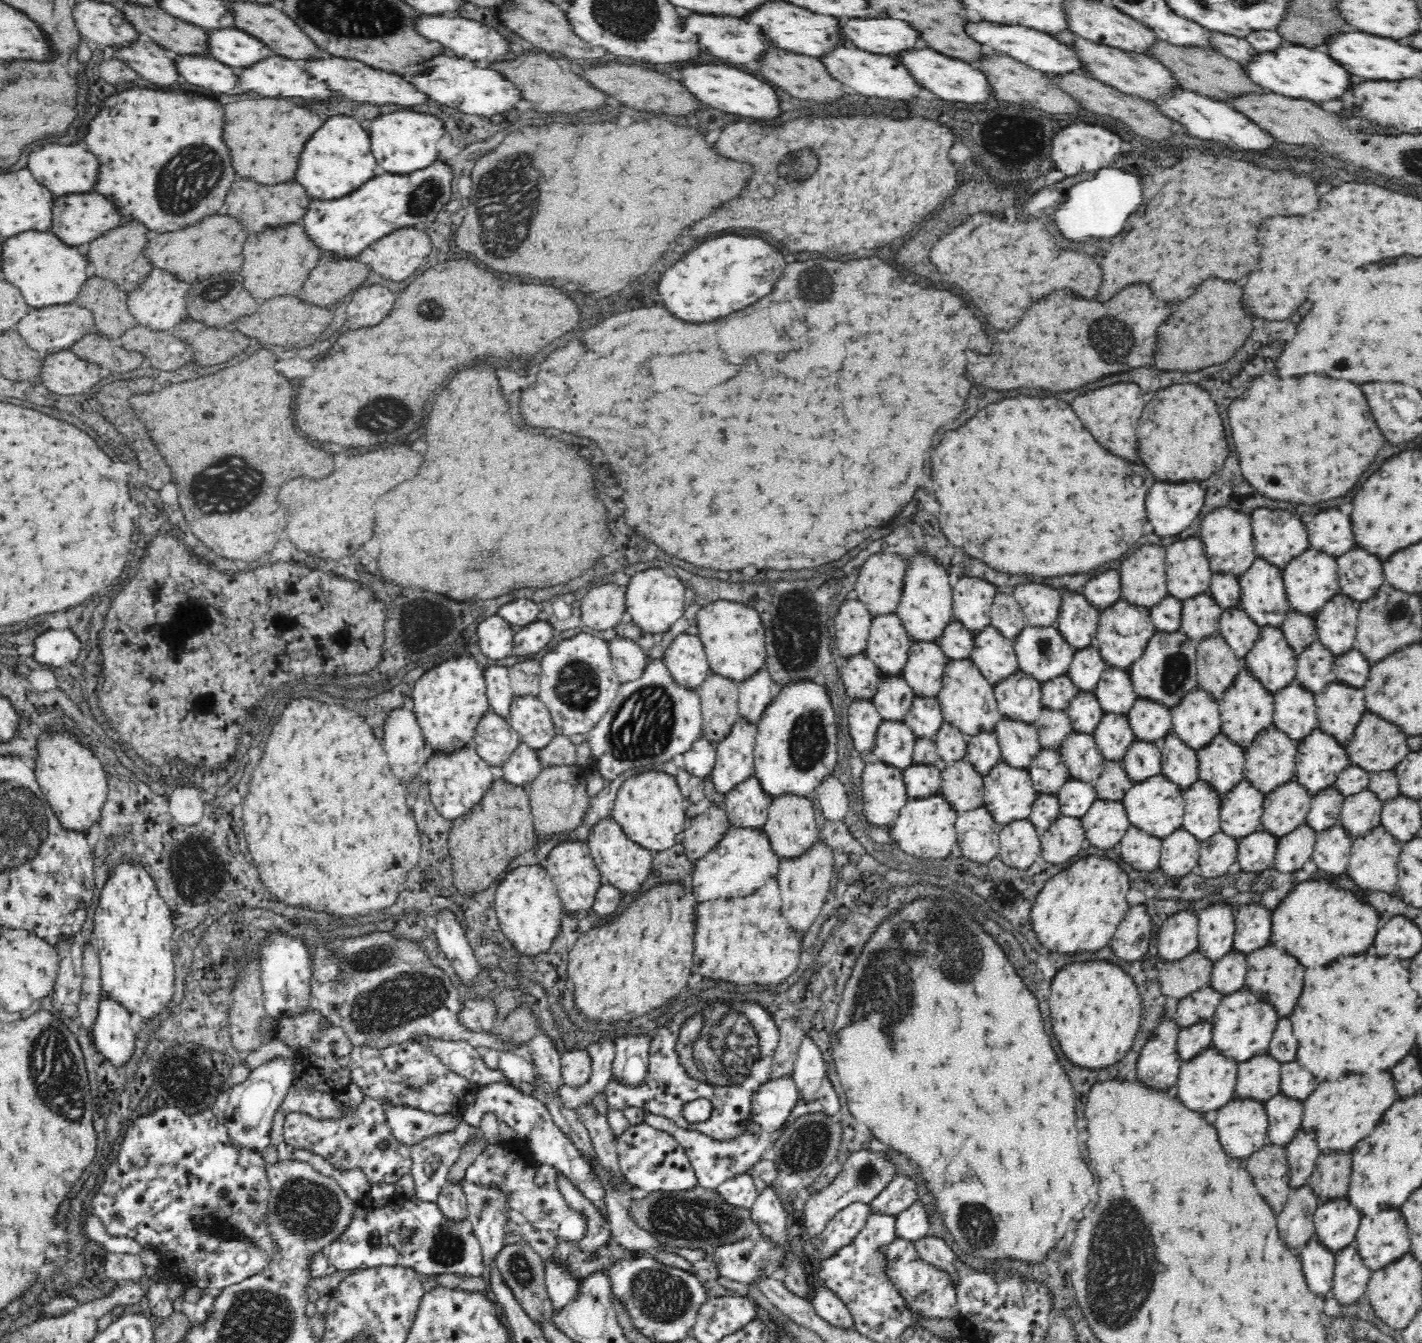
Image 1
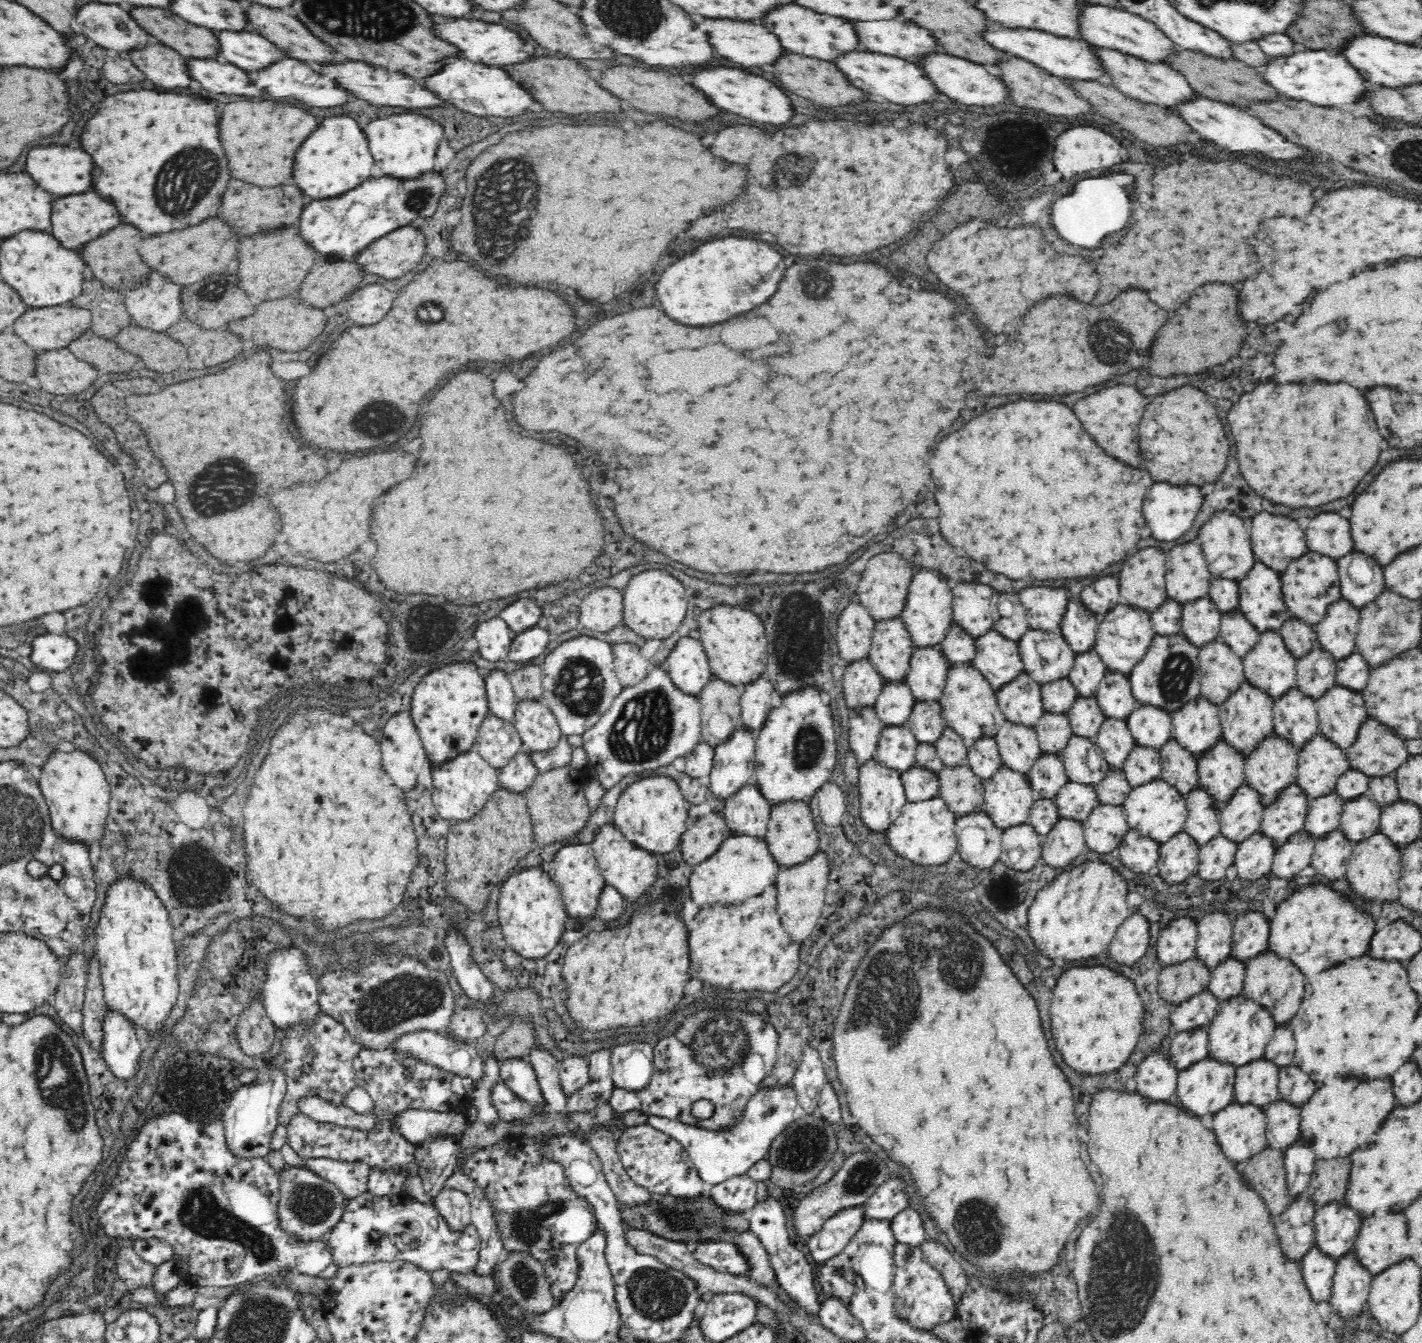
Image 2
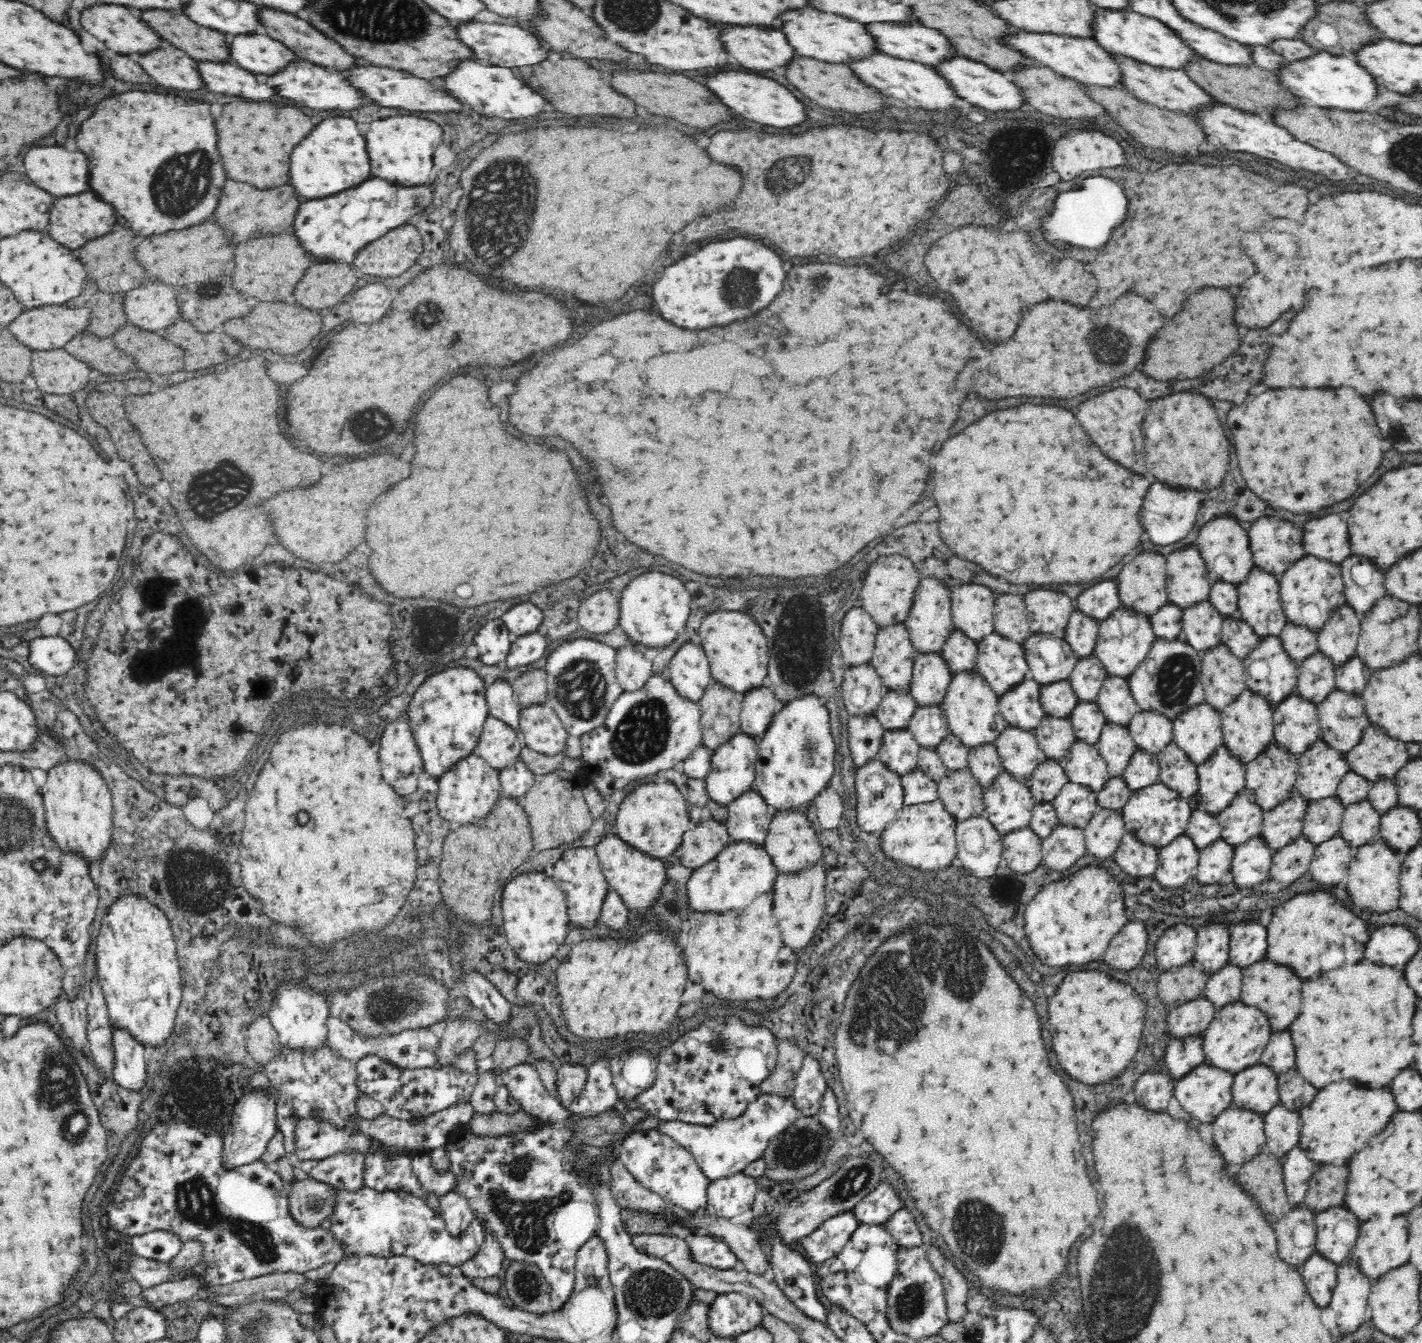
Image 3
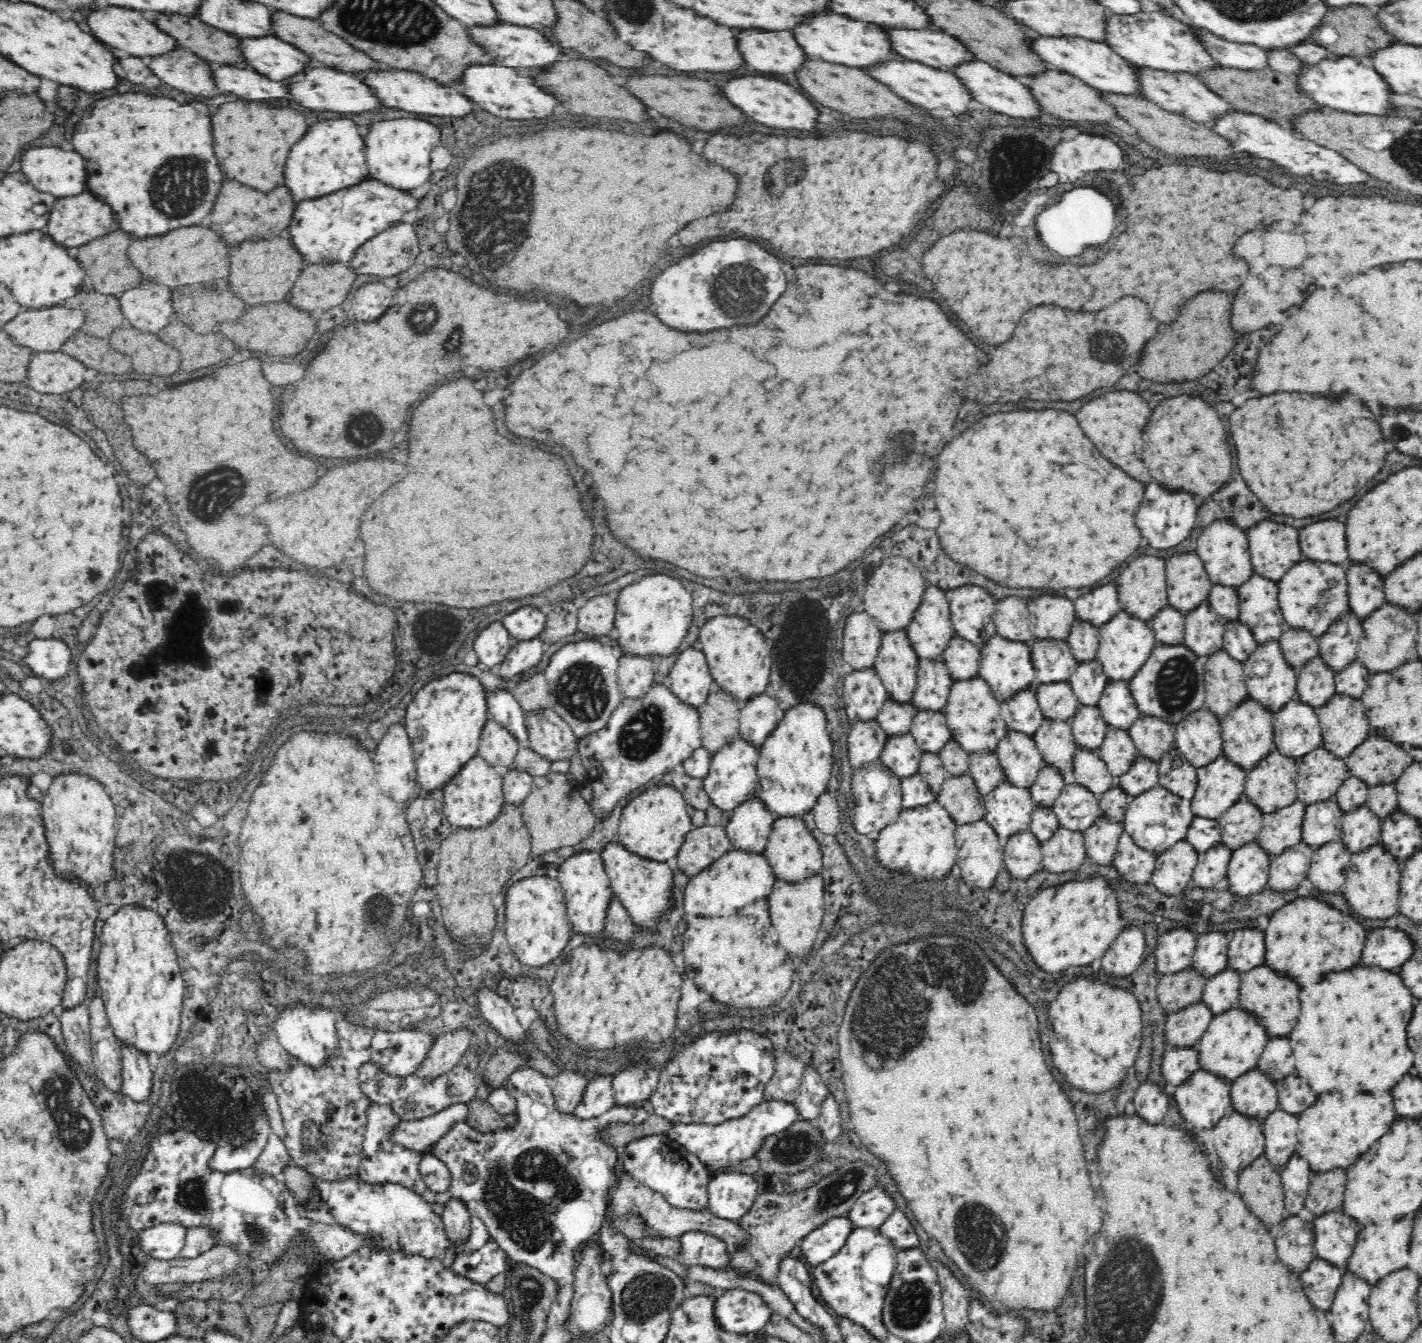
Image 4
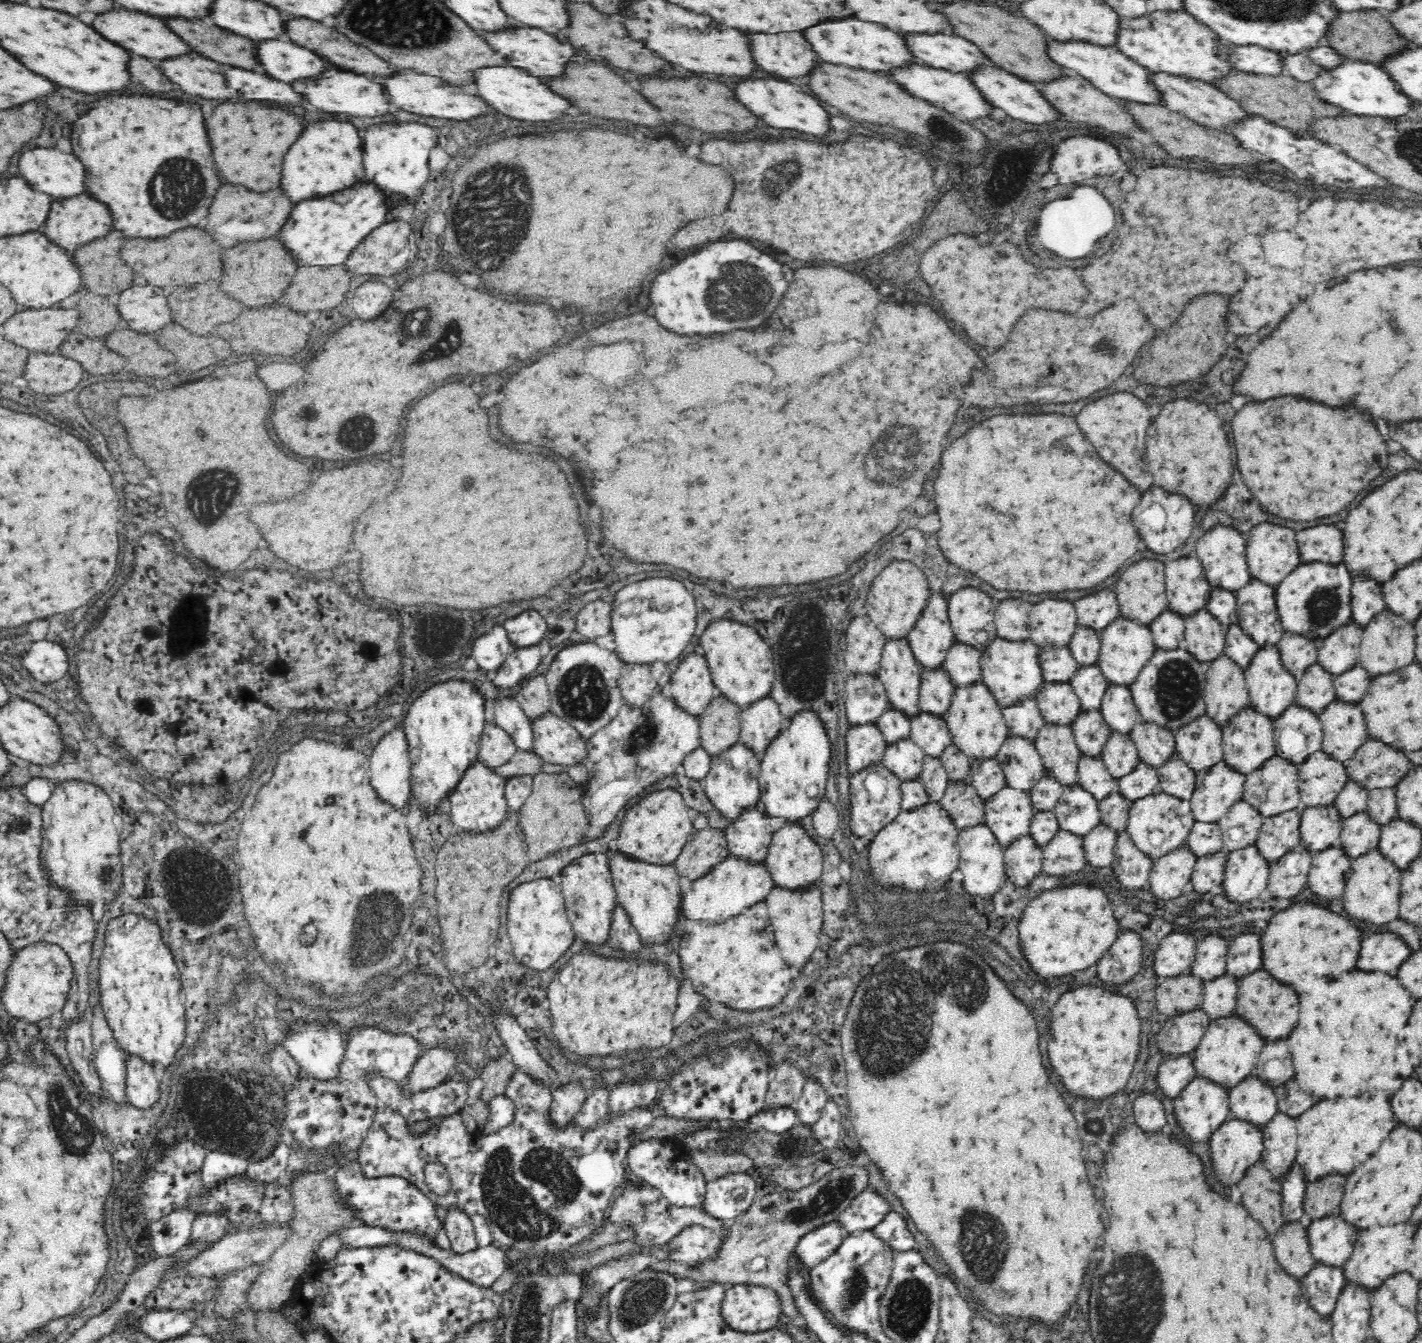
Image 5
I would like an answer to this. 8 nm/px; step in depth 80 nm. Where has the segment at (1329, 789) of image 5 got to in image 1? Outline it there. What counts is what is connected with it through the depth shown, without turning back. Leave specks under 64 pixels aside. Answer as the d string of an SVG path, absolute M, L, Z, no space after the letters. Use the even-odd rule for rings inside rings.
M1318 728L1297 749L1295 780L1312 796L1334 787L1338 775L1352 765L1345 747Z

